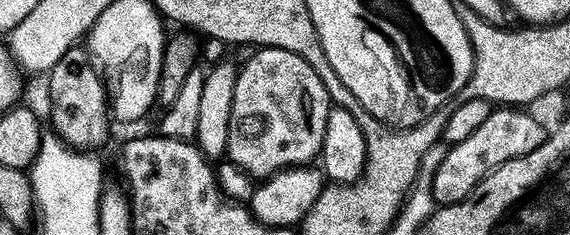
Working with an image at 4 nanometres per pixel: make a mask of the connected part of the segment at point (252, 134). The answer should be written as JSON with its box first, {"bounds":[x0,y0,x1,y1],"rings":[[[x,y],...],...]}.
{"bounds":[227,48,330,178],"rings":[[[260,48],[253,52],[236,74],[227,159],[253,178],[272,177],[286,168],[311,165],[322,150],[330,109],[322,78],[314,74],[310,62],[290,50]]]}

